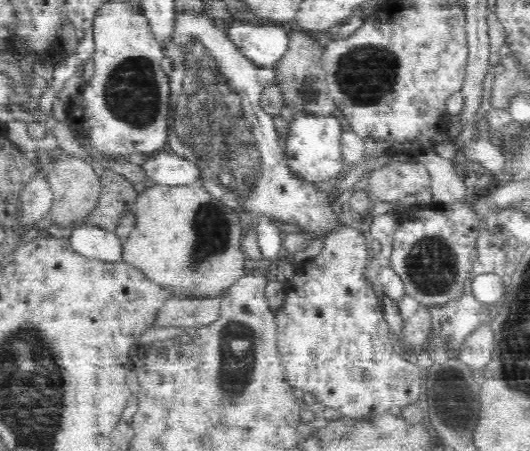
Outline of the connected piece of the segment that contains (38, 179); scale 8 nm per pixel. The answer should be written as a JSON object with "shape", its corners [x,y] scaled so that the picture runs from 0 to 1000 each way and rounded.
{"shape":[[[70,381],[49,406],[43,430],[40,430],[43,463],[43,483],[53,494],[74,490],[85,479],[98,457],[102,428],[91,395],[77,381]]]}

